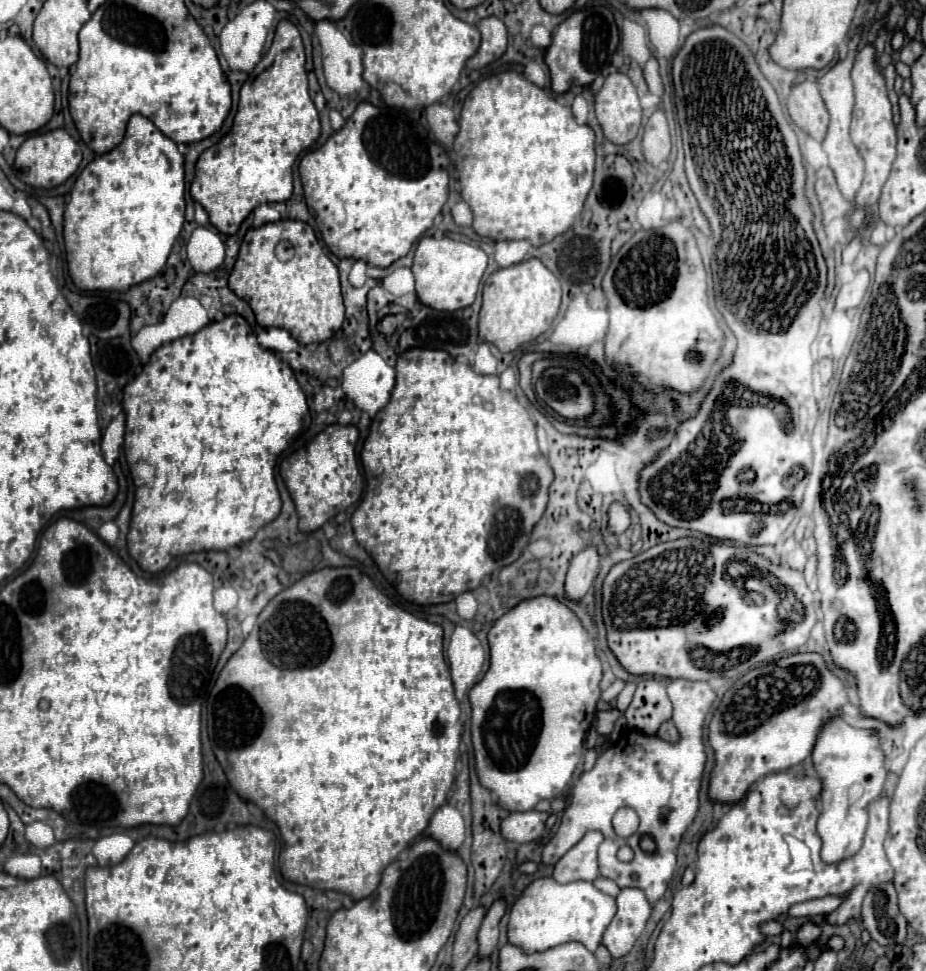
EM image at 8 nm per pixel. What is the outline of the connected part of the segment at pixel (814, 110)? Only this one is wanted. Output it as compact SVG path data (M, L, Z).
M801 82L791 88L791 94L787 98L787 110L791 114L791 120L809 136L815 140L823 140L827 134L829 114L821 100L819 86L815 82Z

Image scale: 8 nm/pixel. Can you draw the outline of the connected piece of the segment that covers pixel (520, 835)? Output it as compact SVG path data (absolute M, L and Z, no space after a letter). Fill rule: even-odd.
M511 812L501 824L501 832L505 834L505 840L509 838L515 844L525 844L539 838L545 832L547 818L549 812Z

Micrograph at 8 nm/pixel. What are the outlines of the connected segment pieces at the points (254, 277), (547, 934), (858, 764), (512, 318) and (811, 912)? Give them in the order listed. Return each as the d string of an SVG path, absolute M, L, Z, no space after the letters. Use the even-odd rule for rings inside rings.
M279 220L261 228L251 228L243 238L229 276L229 288L251 306L259 326L285 328L299 344L325 342L343 324L345 306L337 266L317 242L313 228L305 222ZM281 240L289 240L295 248L295 256L287 262L279 262L275 256L275 248Z
M553 878L533 880L509 912L509 942L525 952L545 952L565 942L581 942L591 952L601 944L603 932L617 912L615 898L597 890L591 882L559 884Z
M833 718L833 722L827 722L823 726L821 738L817 738L817 746L813 748L811 758L815 764L815 772L823 780L823 792L821 792L821 802L819 802L821 814L819 814L819 822L817 822L817 830L823 840L821 858L825 862L839 862L839 860L853 856L861 848L865 828L867 828L867 806L869 806L869 802L873 802L875 798L881 796L883 784L887 778L885 754L881 750L881 740L879 740L877 732L853 728L853 726L845 724L841 718Z
M531 258L531 260L525 260L521 264L501 268L487 278L485 288L483 288L483 306L481 306L481 314L479 314L479 338L483 342L495 344L501 352L513 352L521 344L531 342L537 336L541 336L545 330L549 330L549 326L553 324L553 320L559 312L559 306L561 306L559 278L541 260Z
M837 896L817 898L817 900L811 900L811 902L797 904L795 908L789 910L789 914L791 916L823 916L823 914L833 912L839 906L839 902L841 902L841 898L837 898Z

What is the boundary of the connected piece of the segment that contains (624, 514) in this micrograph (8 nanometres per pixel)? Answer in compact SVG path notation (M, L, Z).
M611 502L607 528L613 534L623 534L625 530L629 530L631 528L631 510L629 510L629 506L619 504L619 502Z

